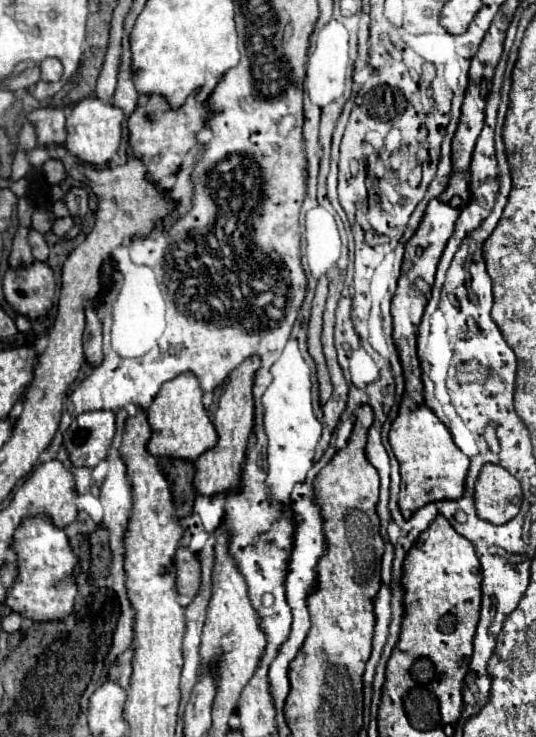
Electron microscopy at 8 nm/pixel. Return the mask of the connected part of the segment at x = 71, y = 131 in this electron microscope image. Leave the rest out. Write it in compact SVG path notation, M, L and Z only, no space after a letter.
M85 98L73 106L73 110L67 114L67 140L65 148L81 162L103 166L111 160L111 156L117 152L121 142L121 122L123 122L123 110L115 108L113 104L105 104L99 98Z

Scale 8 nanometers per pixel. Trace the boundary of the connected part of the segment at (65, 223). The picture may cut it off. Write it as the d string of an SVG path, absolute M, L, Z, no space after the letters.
M70 216L58 218L52 228L52 232L59 237L63 237L73 227L74 224L74 218Z

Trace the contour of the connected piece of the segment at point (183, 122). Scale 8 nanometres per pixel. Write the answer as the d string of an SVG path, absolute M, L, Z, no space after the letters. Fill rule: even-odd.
M149 96L147 102L139 104L137 110L129 116L129 148L131 156L139 158L147 168L149 182L161 182L165 176L177 172L185 154L197 144L197 132L205 128L205 120L209 118L209 110L205 102L195 102L195 98L187 98L181 108L173 110L161 96Z

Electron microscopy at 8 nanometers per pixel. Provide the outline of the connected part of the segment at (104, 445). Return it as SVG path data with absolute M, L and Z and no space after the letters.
M113 412L79 414L63 434L63 446L73 466L97 466L105 460L113 440Z

